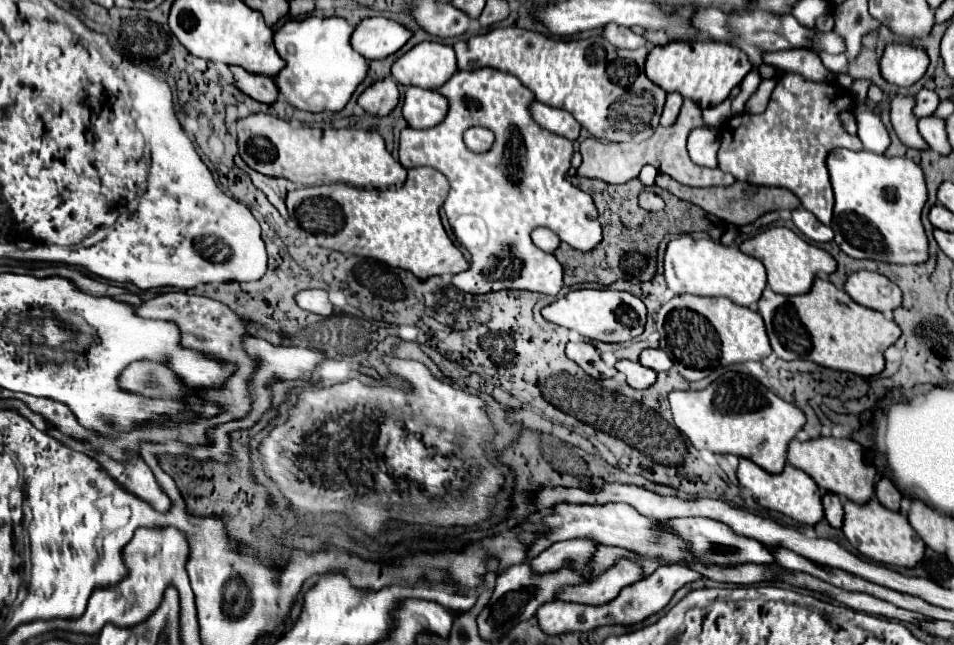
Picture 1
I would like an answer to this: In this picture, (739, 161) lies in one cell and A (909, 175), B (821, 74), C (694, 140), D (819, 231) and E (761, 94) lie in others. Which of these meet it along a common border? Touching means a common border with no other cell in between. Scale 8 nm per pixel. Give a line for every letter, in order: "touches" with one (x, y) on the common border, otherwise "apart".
A: touches (829, 176)
B: touches (810, 79)
C: touches (719, 148)
D: touches (814, 215)
E: touches (768, 101)

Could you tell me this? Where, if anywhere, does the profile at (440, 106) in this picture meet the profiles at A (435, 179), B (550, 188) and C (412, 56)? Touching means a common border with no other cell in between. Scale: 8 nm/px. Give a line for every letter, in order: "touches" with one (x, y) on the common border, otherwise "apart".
A: apart
B: touches (441, 120)
C: touches (421, 88)

